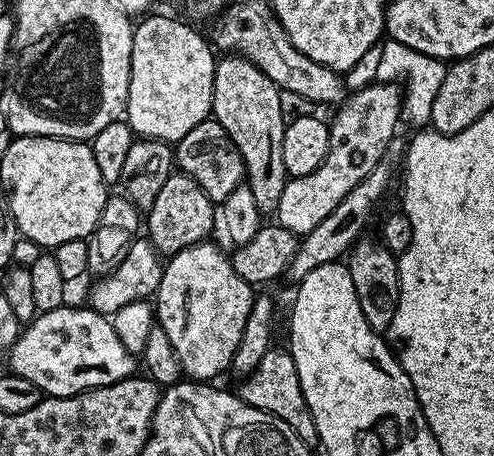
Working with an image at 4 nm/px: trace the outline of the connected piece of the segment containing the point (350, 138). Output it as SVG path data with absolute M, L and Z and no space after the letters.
M379 81L372 83L371 87L356 92L350 103L349 99L343 102L335 110L339 111L334 119L329 120L330 144L324 165L308 173L308 177L287 178L278 202L277 226L299 237L316 229L316 225L320 225L320 221L324 221L324 217L328 217L328 213L332 213L332 209L336 209L336 205L340 205L340 201L344 201L344 197L348 197L348 193L352 193L352 189L356 189L356 185L360 185L385 157L388 145L396 137L394 130L400 127L403 96L397 86Z

